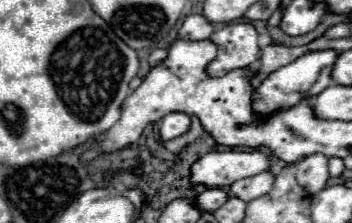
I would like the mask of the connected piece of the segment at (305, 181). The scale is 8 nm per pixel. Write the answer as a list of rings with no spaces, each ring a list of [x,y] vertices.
[[[312,154],[302,158],[296,164],[296,170],[296,180],[300,182],[300,186],[304,186],[304,190],[308,190],[308,194],[320,192],[330,178],[328,158],[324,154]]]

